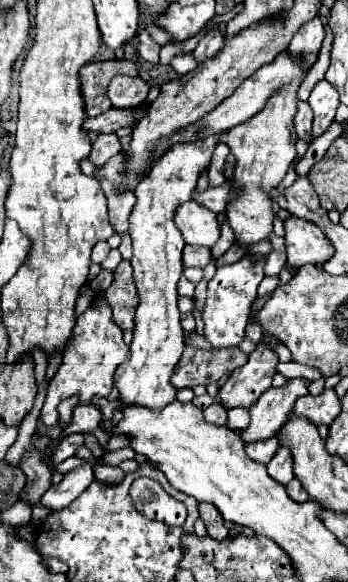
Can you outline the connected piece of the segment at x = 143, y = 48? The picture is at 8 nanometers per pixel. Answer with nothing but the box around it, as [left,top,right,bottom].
[136,23,160,63]

